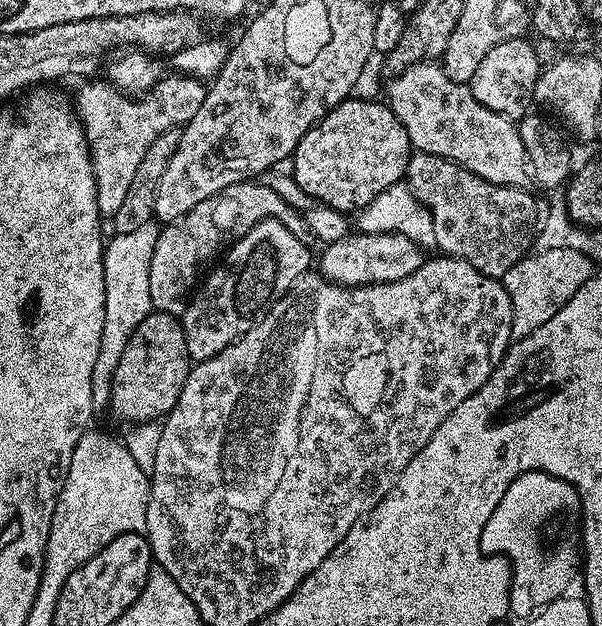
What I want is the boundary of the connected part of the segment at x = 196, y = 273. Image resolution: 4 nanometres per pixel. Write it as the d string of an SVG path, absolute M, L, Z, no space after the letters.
M265 181L227 185L227 189L207 197L207 201L199 201L199 205L195 205L195 209L183 218L166 223L158 230L155 253L151 253L151 301L154 311L178 317L184 315L186 302L194 294L206 268L252 227L259 225L259 221L277 219L287 225L295 237L306 241L314 238L304 214L296 211L275 188L261 182Z

